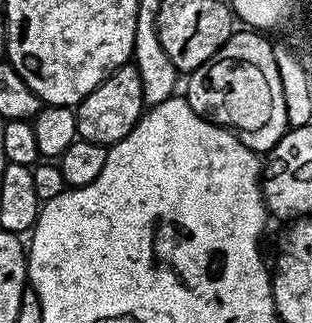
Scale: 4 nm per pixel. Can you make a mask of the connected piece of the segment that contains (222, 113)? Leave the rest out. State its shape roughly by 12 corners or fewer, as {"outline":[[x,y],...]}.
{"outline":[[241,29],[183,87],[267,153],[290,125],[277,51]]}

